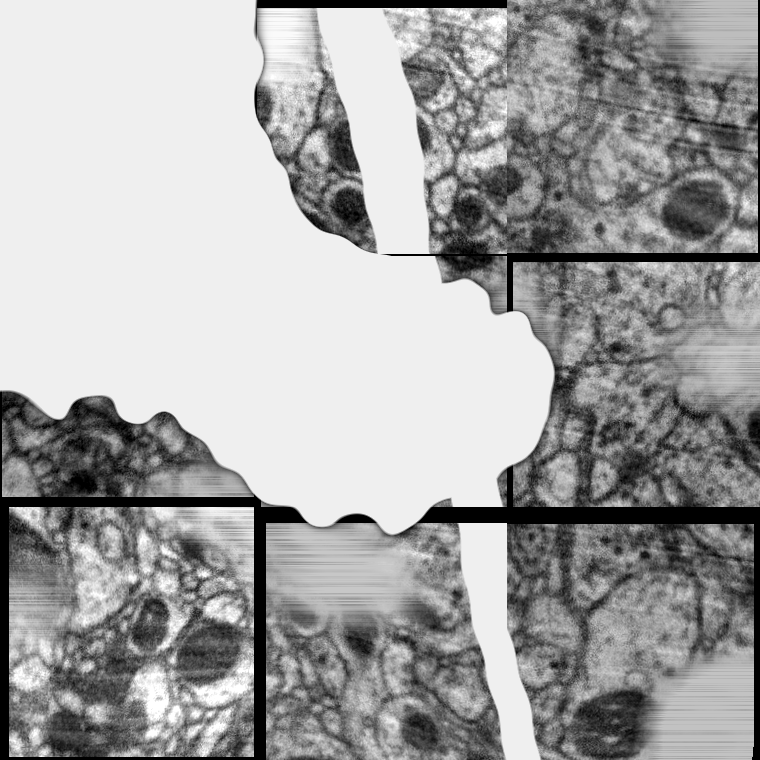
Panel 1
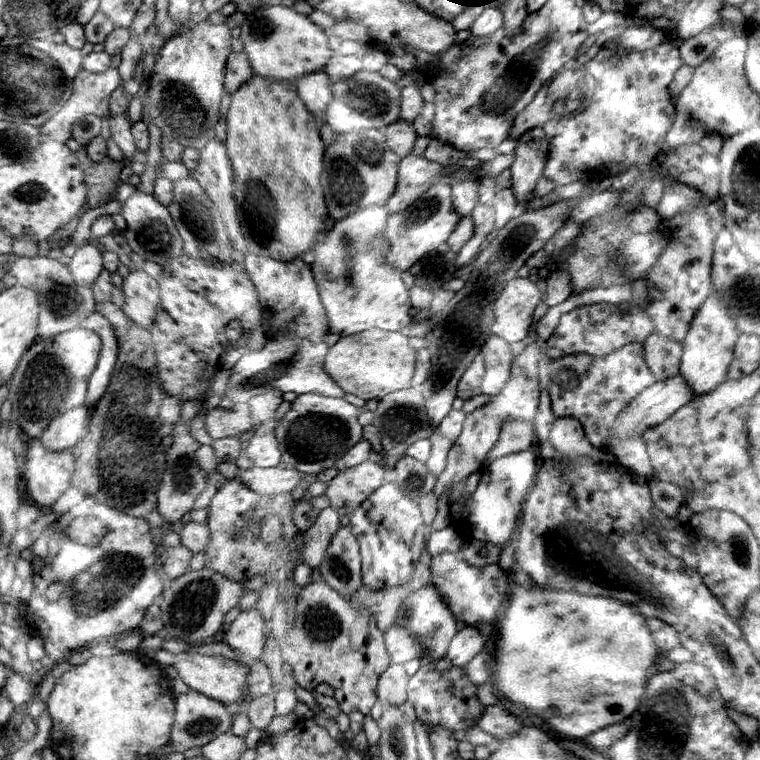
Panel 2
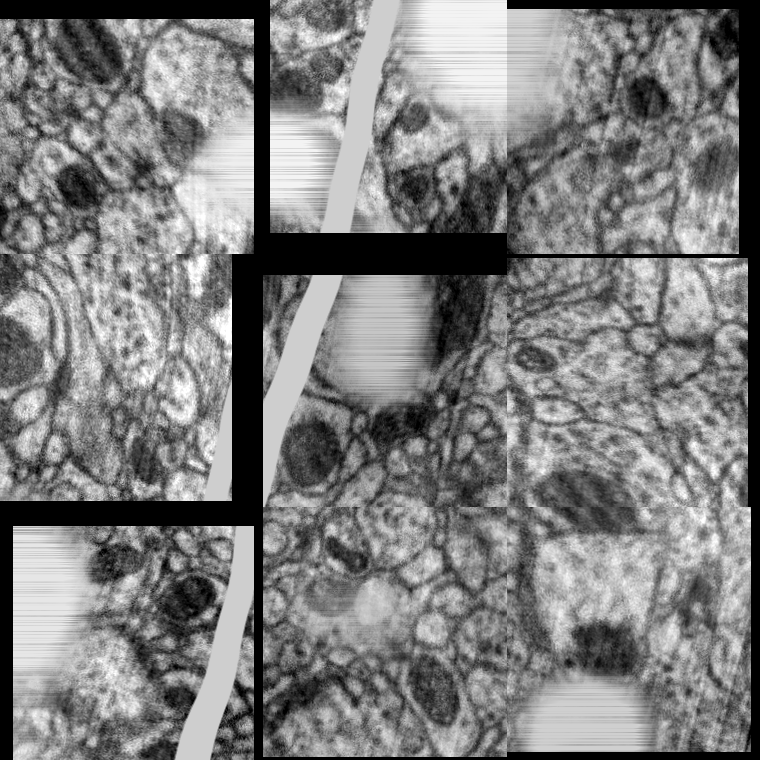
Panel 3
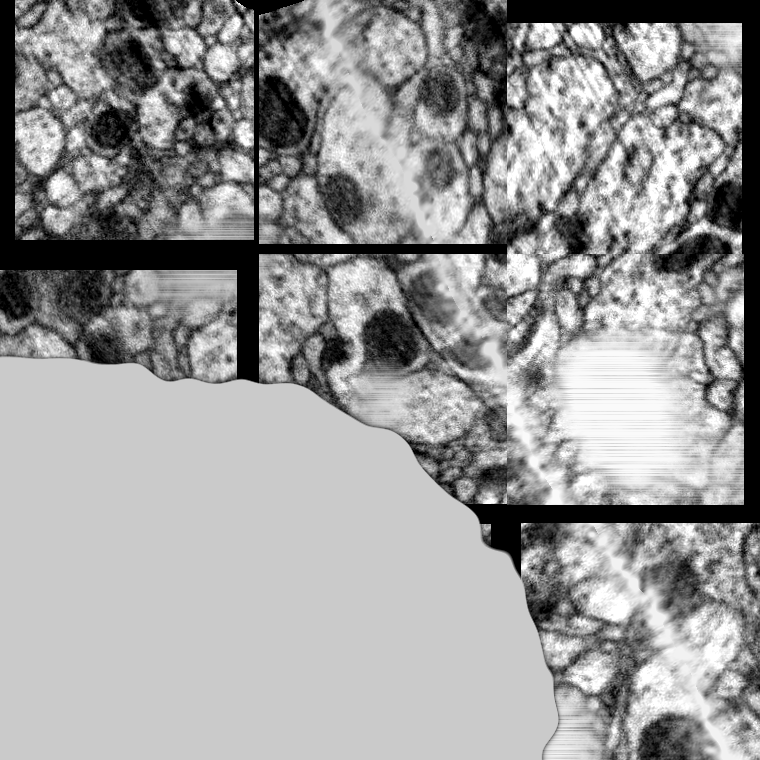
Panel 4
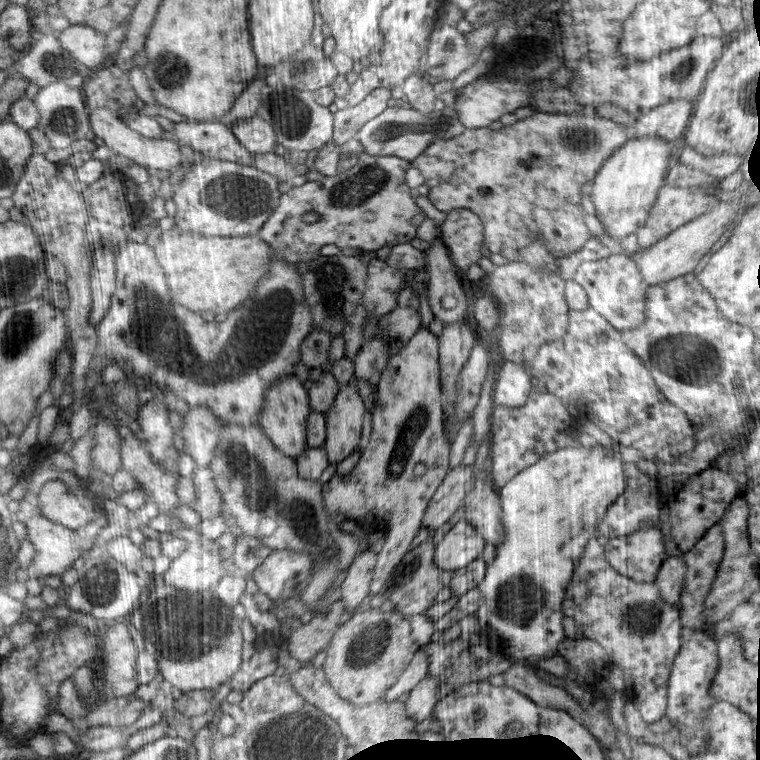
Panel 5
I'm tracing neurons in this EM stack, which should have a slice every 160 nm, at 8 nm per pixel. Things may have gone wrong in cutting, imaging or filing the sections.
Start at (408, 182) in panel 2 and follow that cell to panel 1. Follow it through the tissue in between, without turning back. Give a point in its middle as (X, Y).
(443, 195)

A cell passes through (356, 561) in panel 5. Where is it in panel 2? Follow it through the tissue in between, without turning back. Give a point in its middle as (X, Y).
(394, 684)

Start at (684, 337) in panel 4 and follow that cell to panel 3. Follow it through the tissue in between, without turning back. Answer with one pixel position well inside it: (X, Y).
(568, 322)

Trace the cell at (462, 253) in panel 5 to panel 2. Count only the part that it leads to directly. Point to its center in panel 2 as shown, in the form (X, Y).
(513, 309)

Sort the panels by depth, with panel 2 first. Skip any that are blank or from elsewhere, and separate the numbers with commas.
2, 3, 4, 1, 5

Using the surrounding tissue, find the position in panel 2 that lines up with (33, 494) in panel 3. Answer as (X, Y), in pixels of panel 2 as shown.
(52, 532)

